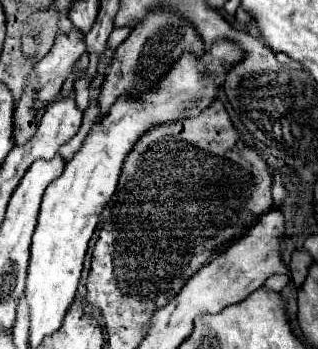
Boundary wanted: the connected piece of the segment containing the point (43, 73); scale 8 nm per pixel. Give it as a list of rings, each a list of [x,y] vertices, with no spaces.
[[[69,31],[67,35],[57,35],[53,49],[35,63],[35,73],[41,79],[41,91],[37,91],[37,109],[41,109],[47,101],[53,101],[61,85],[73,73],[75,63],[85,53],[85,35],[79,31]]]

